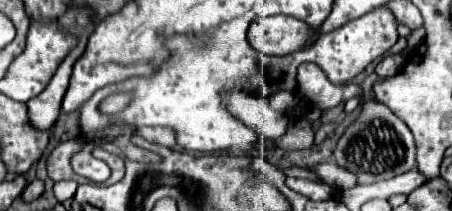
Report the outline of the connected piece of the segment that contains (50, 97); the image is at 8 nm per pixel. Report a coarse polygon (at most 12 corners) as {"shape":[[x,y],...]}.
{"shape":[[79,50],[59,64],[47,88],[27,102],[33,126],[51,128]]}

